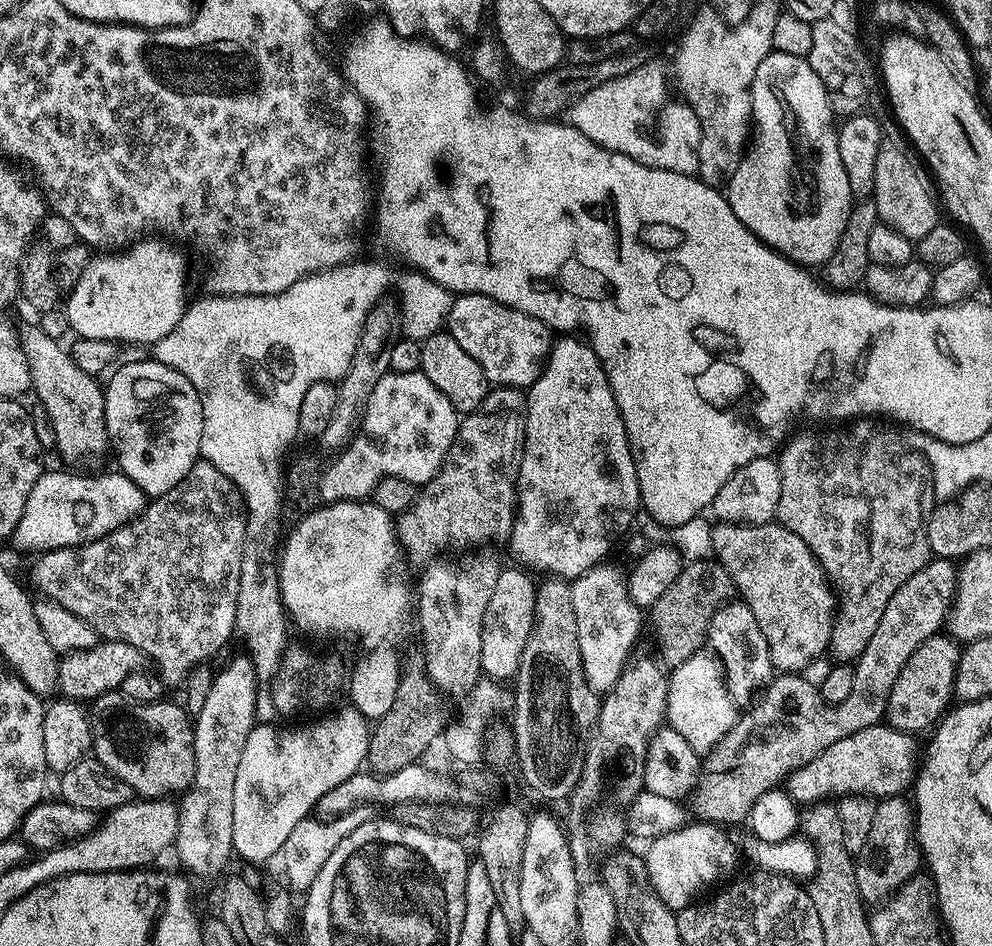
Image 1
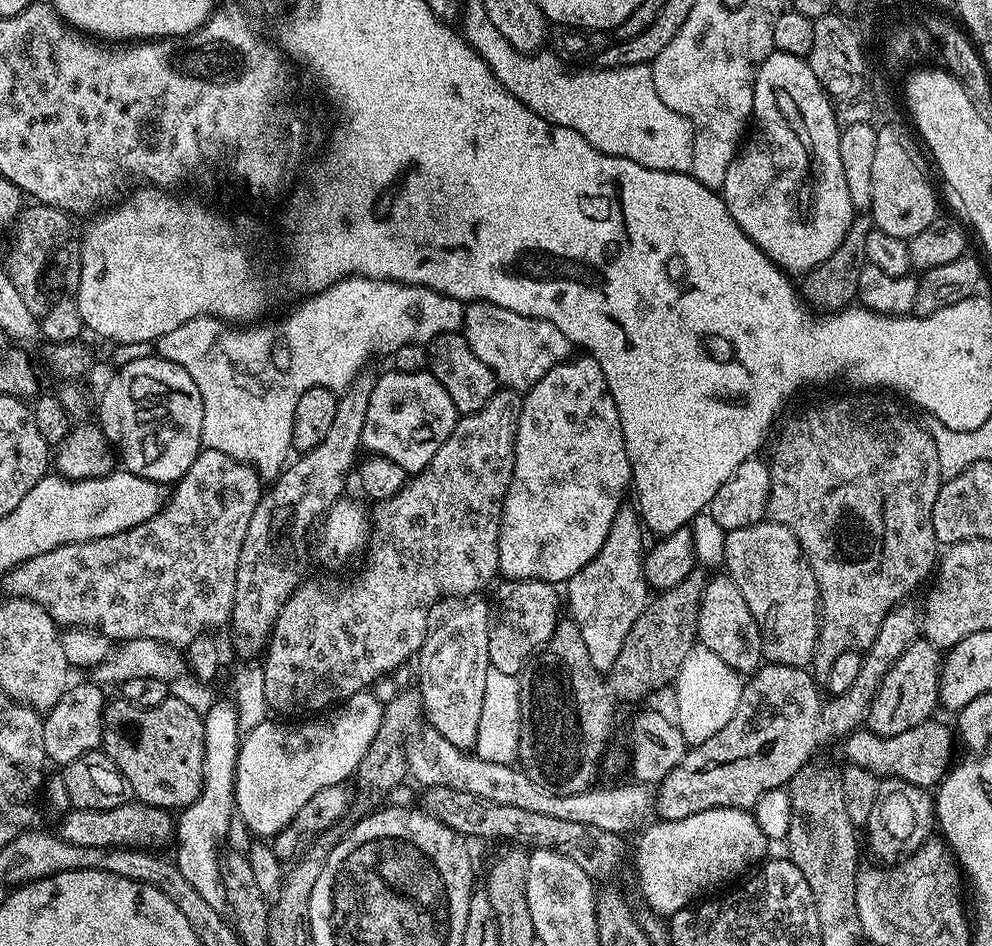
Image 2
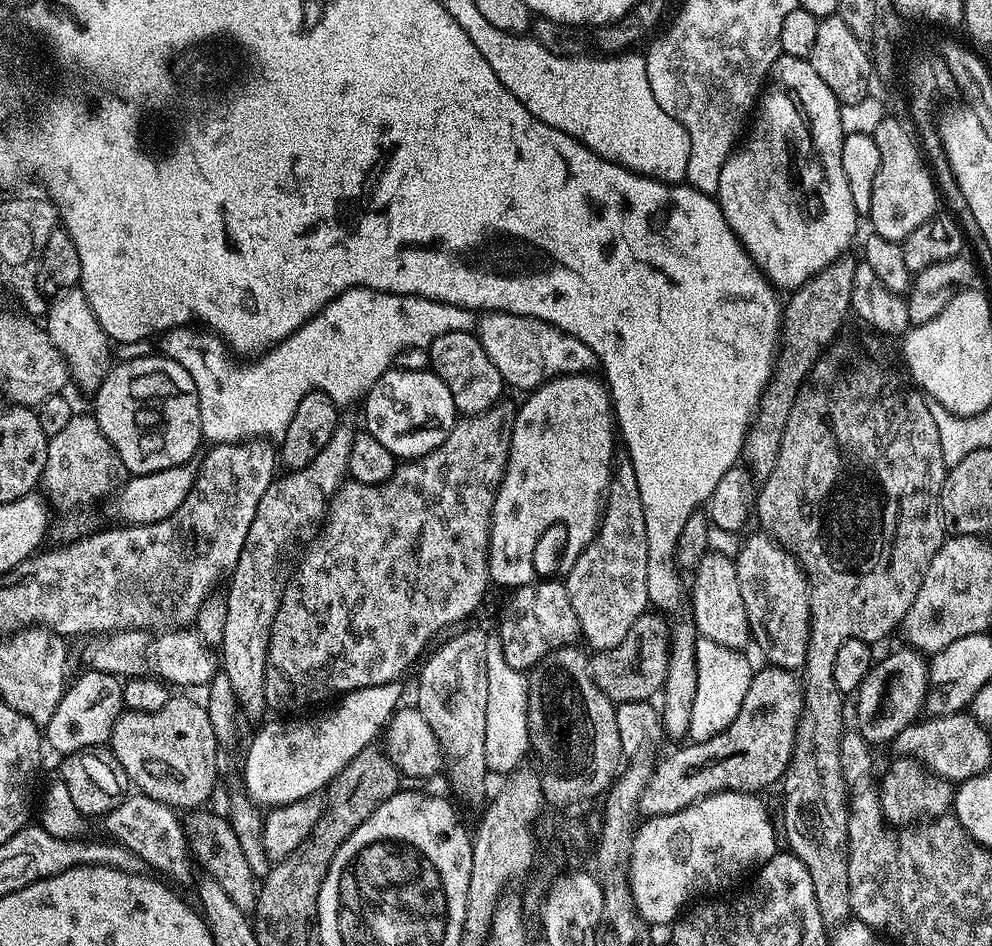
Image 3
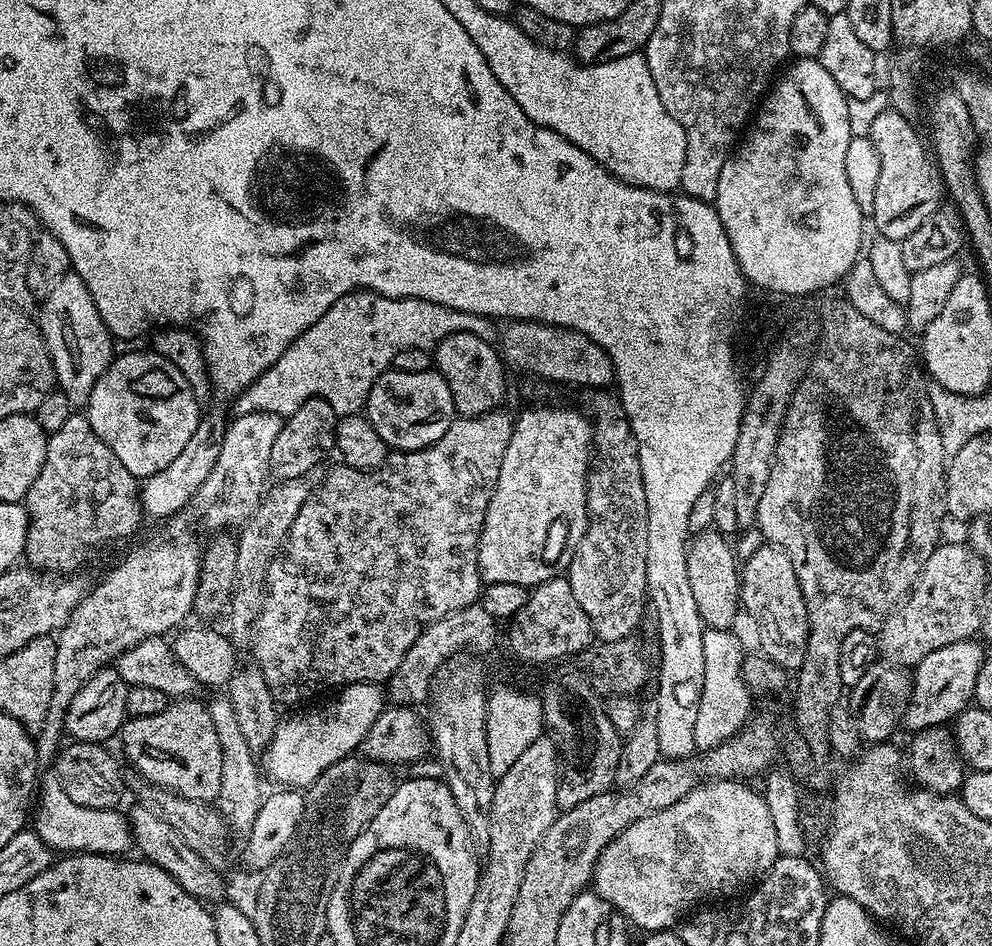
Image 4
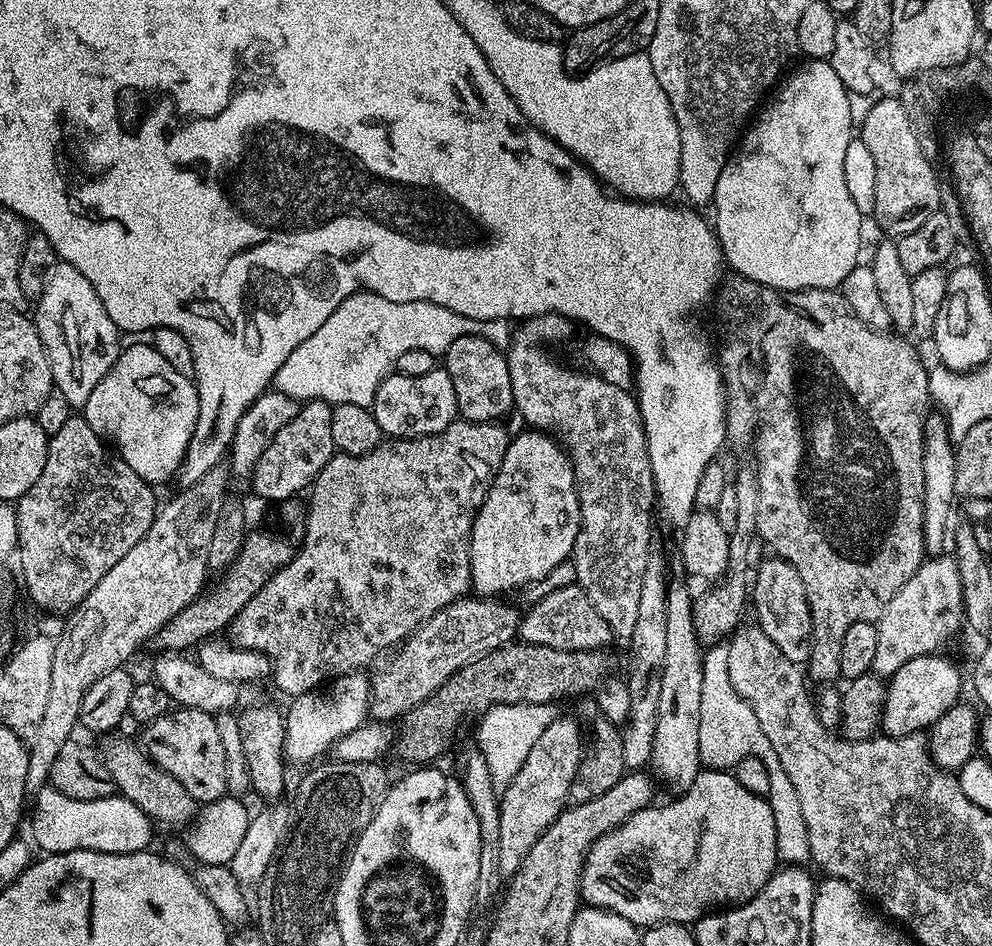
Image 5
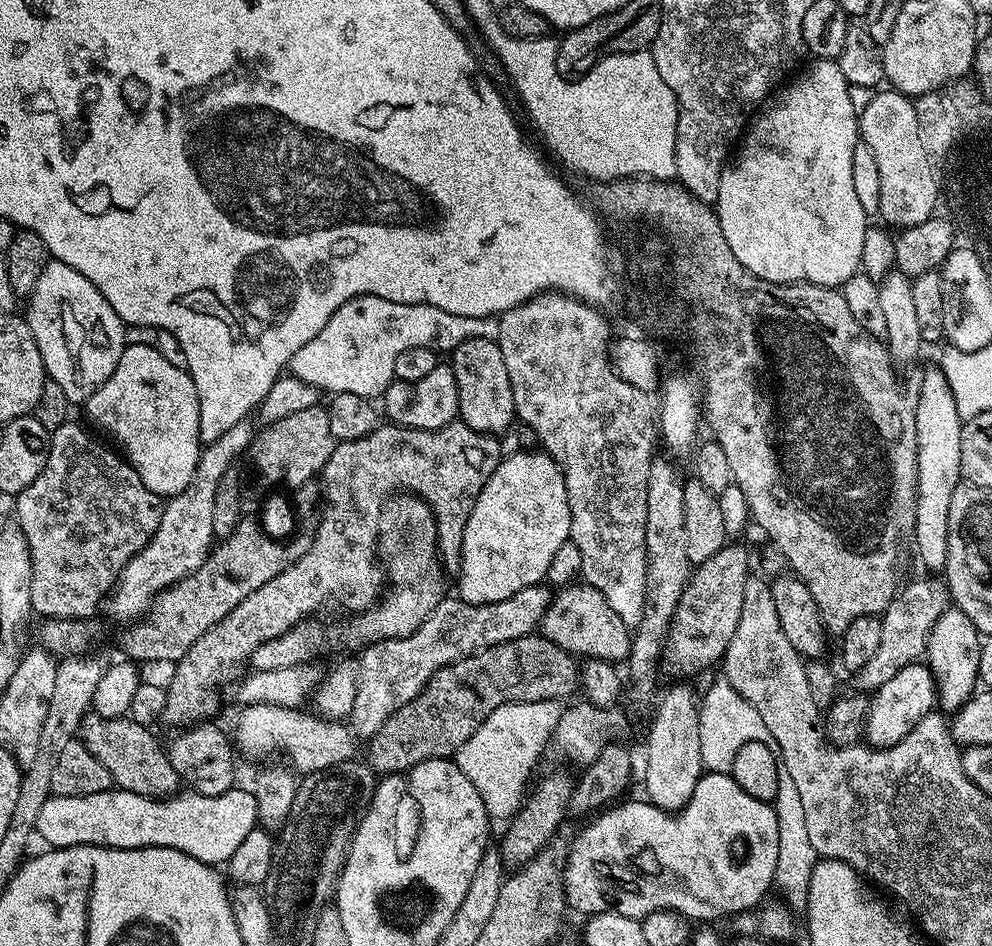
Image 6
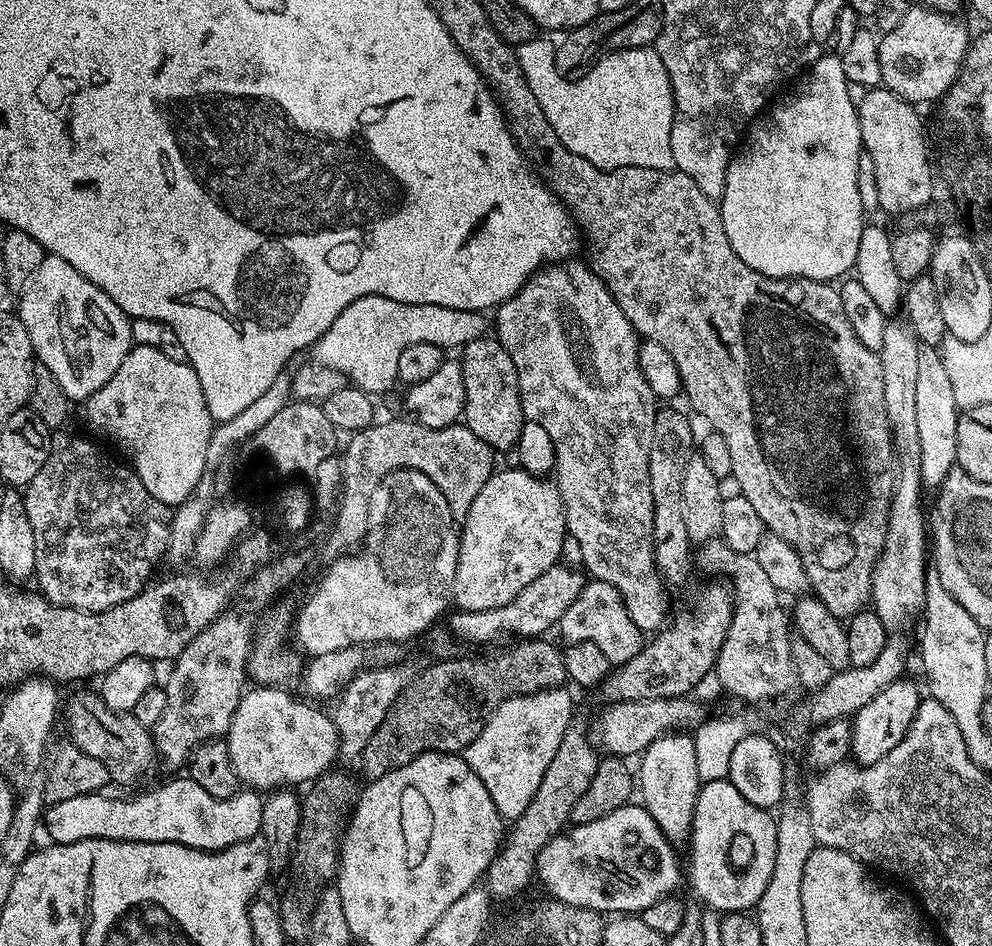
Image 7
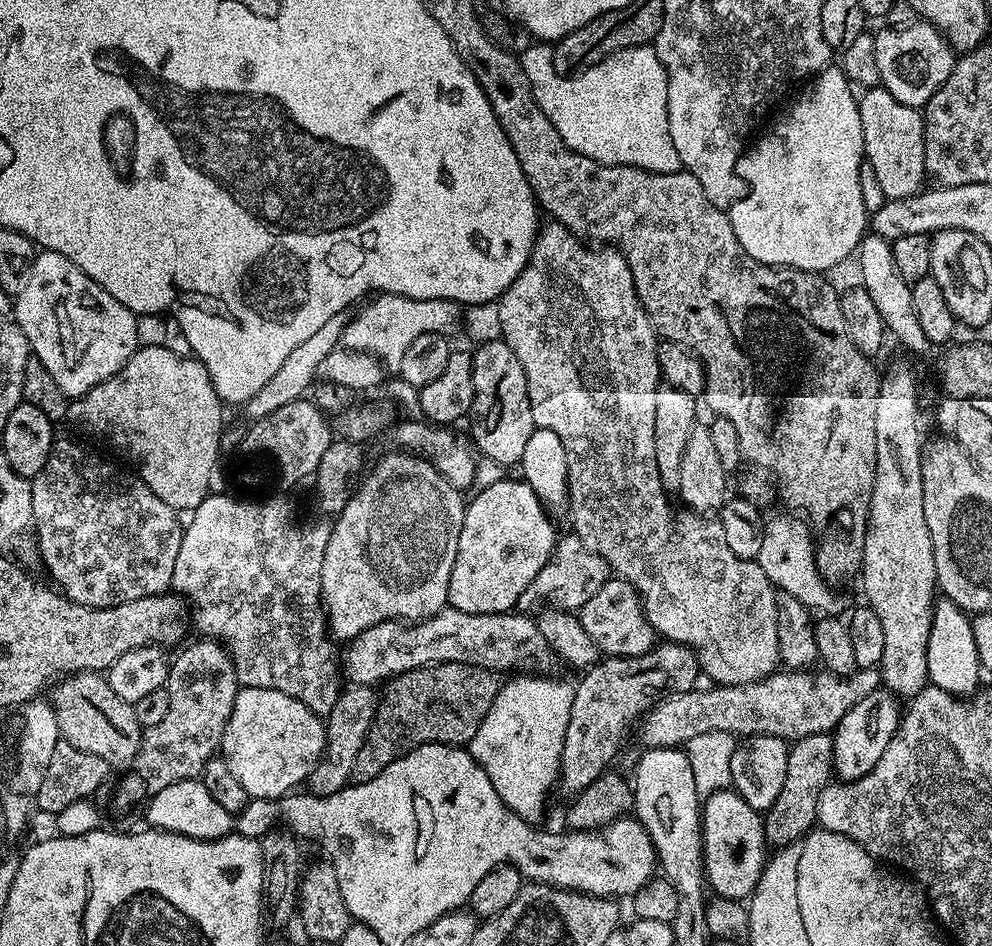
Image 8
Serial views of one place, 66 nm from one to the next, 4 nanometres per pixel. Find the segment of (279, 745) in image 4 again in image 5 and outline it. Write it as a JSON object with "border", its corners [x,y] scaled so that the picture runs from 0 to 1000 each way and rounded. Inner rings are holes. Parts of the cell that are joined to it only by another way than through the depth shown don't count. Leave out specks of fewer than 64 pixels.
{"border":[[[366,709],[343,715],[316,730],[305,732],[293,741],[286,757],[286,797],[291,804],[309,809],[319,805],[353,772],[361,772],[373,757],[375,725]],[[368,715],[368,716],[367,716]],[[323,799],[323,800],[322,800]],[[309,803],[315,803],[310,804]]]}

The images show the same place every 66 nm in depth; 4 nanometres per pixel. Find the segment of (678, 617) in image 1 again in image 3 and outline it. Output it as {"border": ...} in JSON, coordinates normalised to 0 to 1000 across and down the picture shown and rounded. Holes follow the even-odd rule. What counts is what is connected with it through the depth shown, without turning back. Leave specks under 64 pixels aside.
{"border":[[[653,645],[635,662],[635,670],[610,689],[601,689],[594,697],[593,706],[599,721],[618,744],[657,740],[668,728],[673,711],[673,686],[675,684],[675,660],[664,646]]]}

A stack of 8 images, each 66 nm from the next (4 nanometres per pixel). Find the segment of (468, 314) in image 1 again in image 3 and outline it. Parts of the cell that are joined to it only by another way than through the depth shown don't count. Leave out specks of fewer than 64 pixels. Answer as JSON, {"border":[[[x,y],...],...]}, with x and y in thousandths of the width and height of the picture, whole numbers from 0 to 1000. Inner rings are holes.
{"border":[[[490,330],[481,337],[478,350],[480,356],[484,358],[486,370],[490,370],[494,383],[502,387],[502,395],[506,395],[508,405],[513,411],[535,412],[543,410],[559,397],[597,395],[603,389],[599,370],[595,370],[591,362],[542,336],[513,330]]]}

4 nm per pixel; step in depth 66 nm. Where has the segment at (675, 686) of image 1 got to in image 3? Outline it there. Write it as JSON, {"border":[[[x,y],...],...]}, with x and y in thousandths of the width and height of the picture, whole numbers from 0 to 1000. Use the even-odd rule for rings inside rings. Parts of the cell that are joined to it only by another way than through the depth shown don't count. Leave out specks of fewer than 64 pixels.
{"border":[[[709,674],[702,678],[702,728],[700,742],[696,746],[696,772],[694,778],[699,783],[715,782],[744,759],[744,751],[748,751],[748,738],[752,738],[752,729],[758,720],[759,703],[754,703],[749,688],[732,683],[724,683],[724,679],[716,679]]]}

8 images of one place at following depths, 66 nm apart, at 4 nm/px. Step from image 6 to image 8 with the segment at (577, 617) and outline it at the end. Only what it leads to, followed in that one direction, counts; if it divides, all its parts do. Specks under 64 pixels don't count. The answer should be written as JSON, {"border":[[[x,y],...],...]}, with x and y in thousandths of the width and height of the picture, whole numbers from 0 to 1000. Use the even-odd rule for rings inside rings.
{"border":[[[614,611],[603,624],[603,628],[599,628],[595,636],[584,643],[583,650],[591,670],[599,674],[610,695],[651,691],[662,680],[661,667],[651,653],[641,621],[630,613]]]}

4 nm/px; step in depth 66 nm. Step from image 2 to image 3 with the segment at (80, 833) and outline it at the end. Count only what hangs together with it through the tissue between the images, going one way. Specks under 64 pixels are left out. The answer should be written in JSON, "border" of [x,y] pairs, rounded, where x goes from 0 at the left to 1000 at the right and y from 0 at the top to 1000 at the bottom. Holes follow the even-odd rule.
{"border":[[[129,839],[123,849],[103,864],[103,871],[112,887],[127,894],[127,899],[139,903],[139,907],[143,907],[143,911],[147,911],[154,923],[162,922],[177,930],[190,930],[194,926],[196,913],[192,908],[186,872],[177,863],[180,863],[178,855],[170,850],[144,839]]]}

